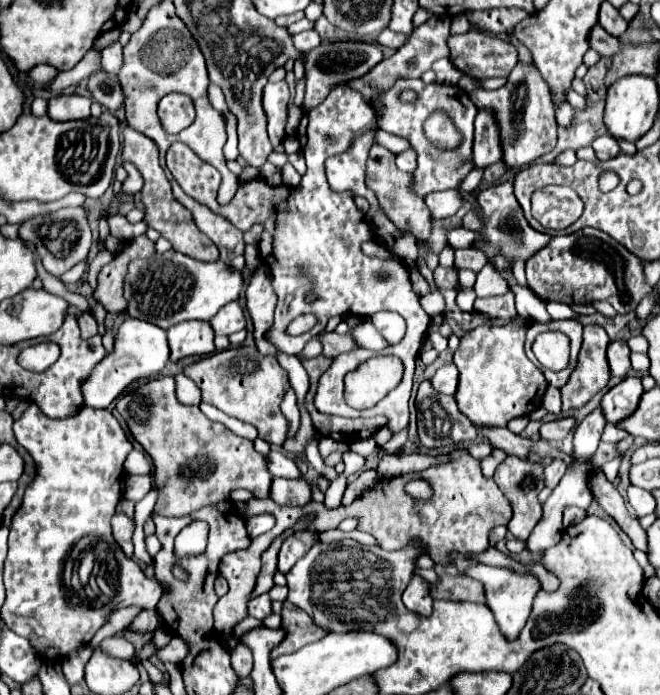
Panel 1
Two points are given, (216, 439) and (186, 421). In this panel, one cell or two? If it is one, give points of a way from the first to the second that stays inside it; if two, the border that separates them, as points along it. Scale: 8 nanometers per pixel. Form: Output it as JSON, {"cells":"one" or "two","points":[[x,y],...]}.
{"cells":"one","points":[[201,427]]}

